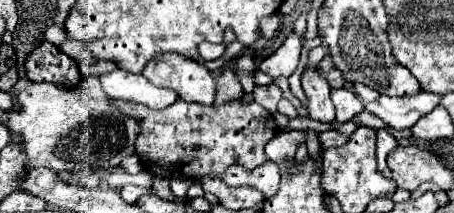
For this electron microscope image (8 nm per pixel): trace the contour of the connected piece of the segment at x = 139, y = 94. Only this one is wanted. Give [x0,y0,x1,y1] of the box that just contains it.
[98,68,176,110]

